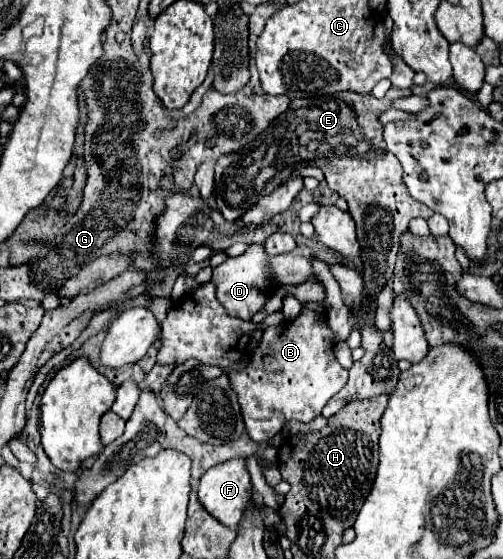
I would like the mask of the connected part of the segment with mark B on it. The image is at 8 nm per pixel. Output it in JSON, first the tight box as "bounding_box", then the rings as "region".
{"bounding_box":[229,311,347,443],"region":[[[301,311],[295,321],[265,329],[261,345],[251,355],[249,365],[243,371],[229,373],[231,387],[239,397],[247,433],[253,441],[265,443],[273,439],[273,435],[291,419],[309,423],[345,385],[347,369],[337,363],[333,353],[325,353],[327,347],[333,347],[333,331],[321,321],[321,315]]]}

